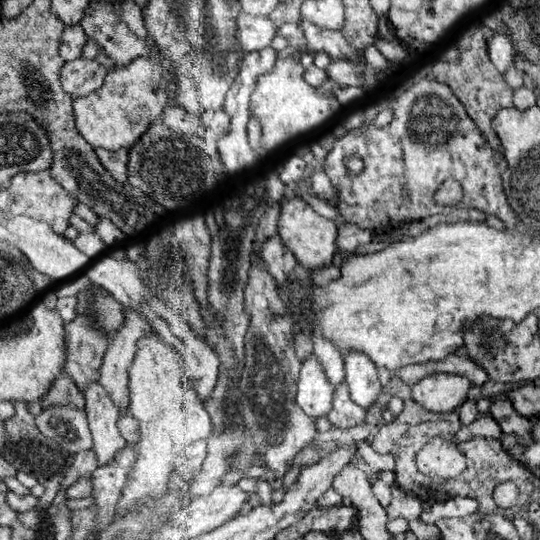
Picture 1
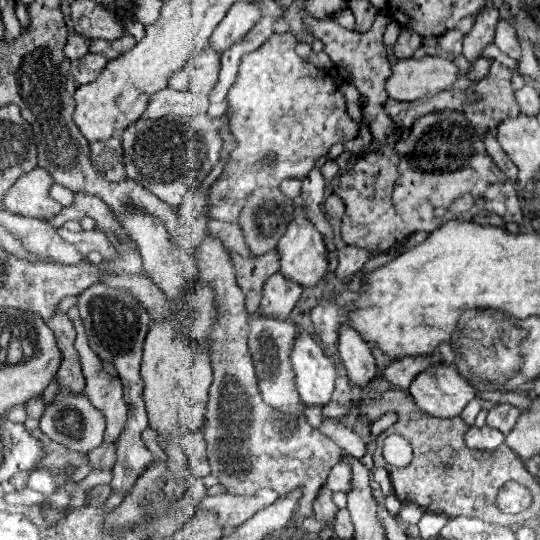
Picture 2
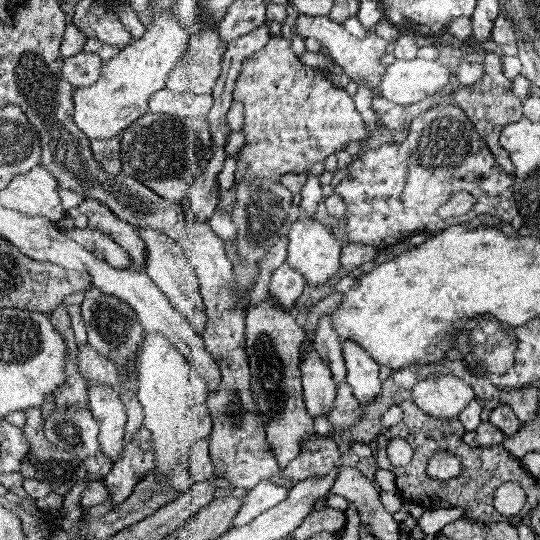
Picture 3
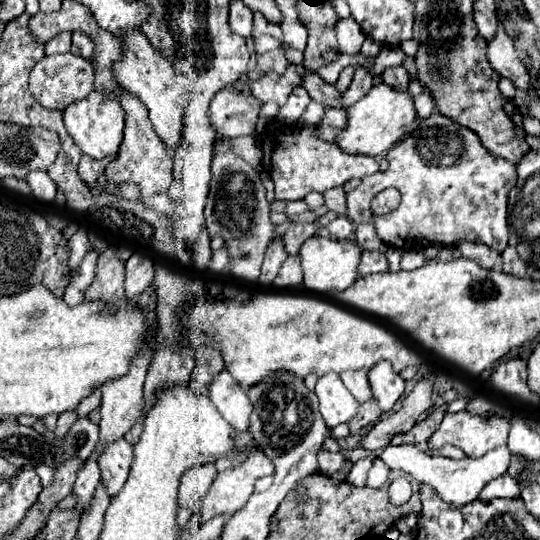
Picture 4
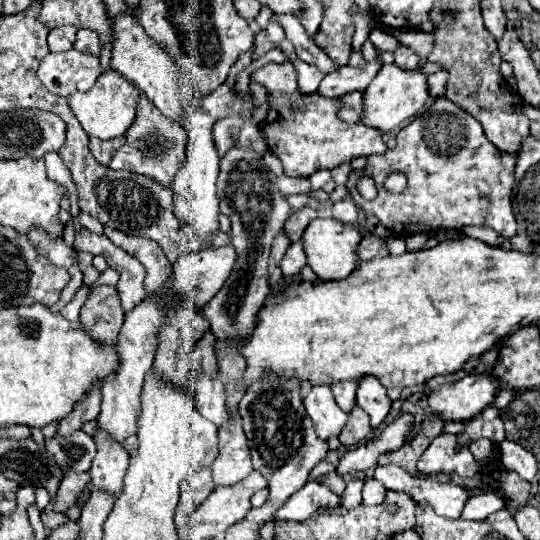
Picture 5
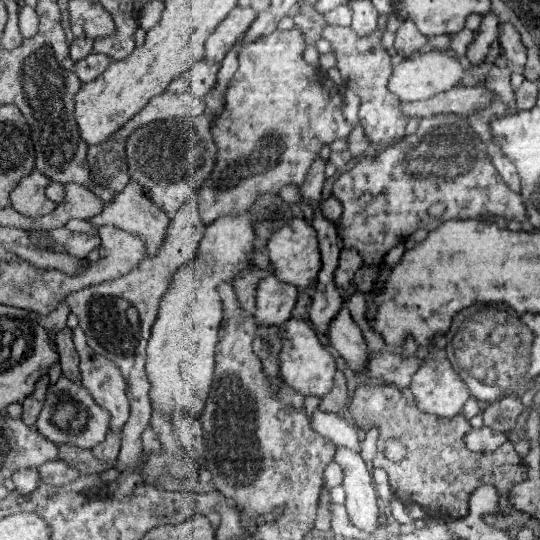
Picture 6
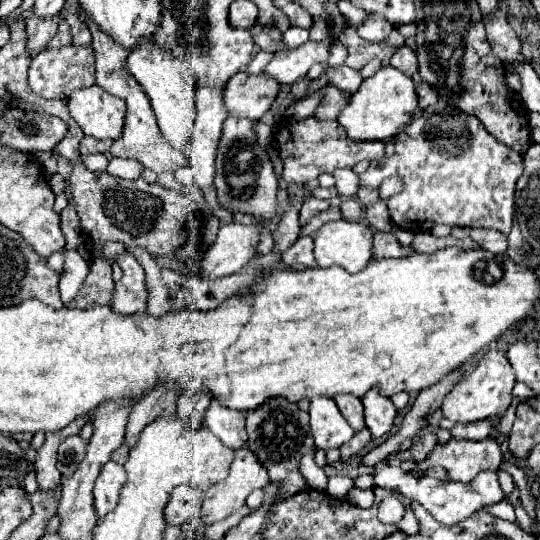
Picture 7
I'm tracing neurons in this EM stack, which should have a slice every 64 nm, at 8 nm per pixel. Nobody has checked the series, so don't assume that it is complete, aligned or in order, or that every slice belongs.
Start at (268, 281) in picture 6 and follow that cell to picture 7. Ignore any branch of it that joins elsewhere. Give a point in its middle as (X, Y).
(302, 252)

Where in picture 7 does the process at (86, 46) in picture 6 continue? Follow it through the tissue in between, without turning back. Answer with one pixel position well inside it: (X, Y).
(63, 37)

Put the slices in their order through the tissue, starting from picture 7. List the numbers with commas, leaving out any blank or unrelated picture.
7, 4, 5, 1, 3, 2, 6

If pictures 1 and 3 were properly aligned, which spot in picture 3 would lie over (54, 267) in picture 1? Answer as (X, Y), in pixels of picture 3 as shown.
(46, 255)

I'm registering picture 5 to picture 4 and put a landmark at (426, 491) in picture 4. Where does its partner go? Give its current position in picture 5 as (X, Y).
(418, 510)

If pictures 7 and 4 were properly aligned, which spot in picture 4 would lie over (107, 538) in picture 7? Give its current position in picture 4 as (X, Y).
(113, 524)

